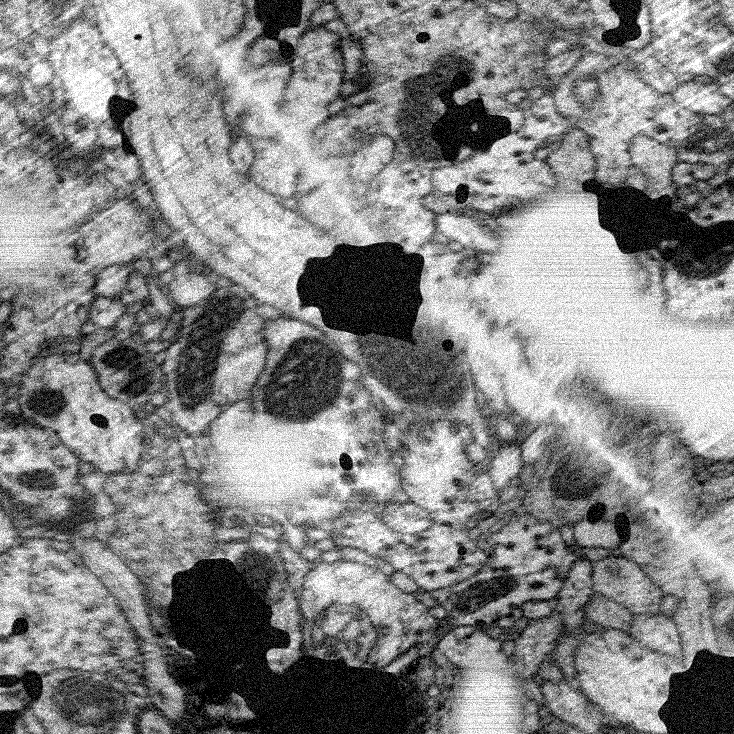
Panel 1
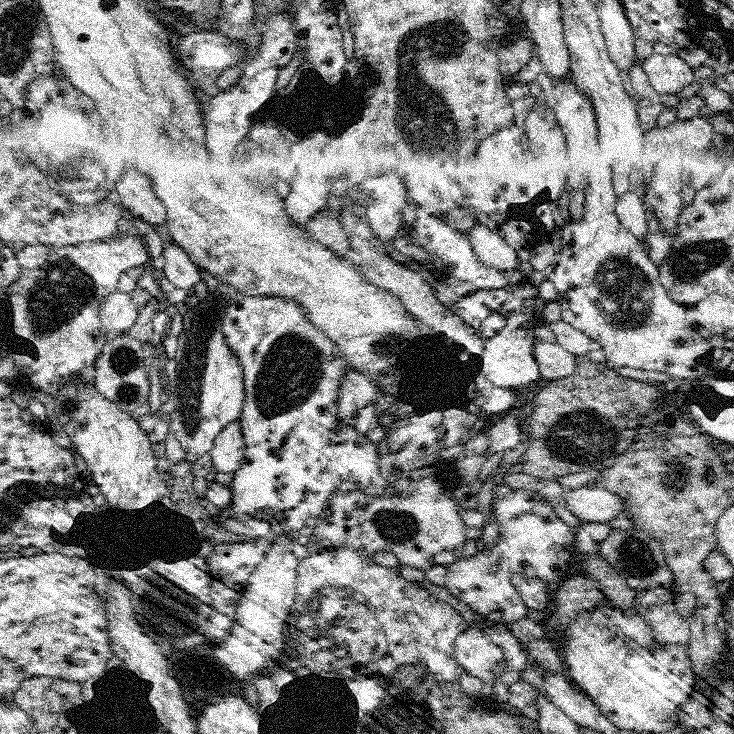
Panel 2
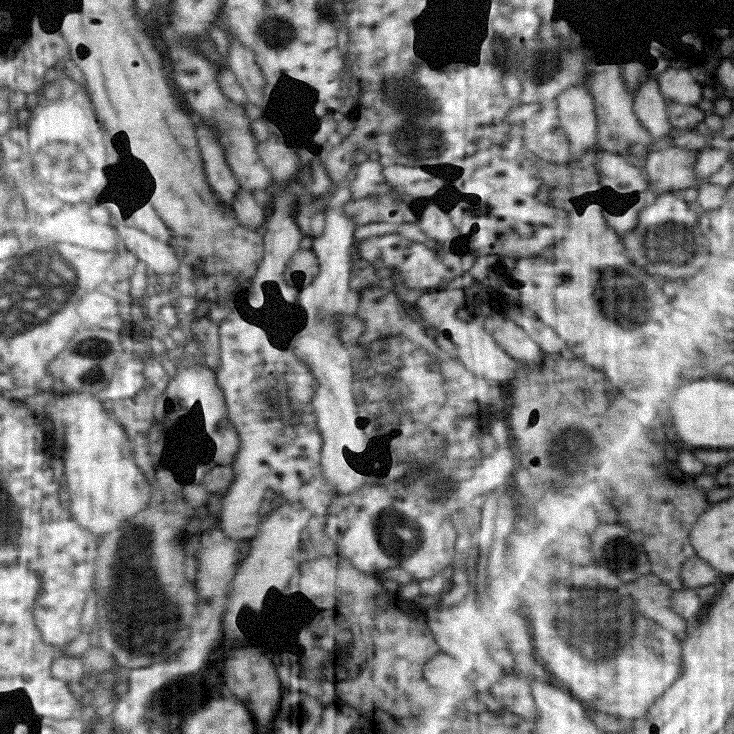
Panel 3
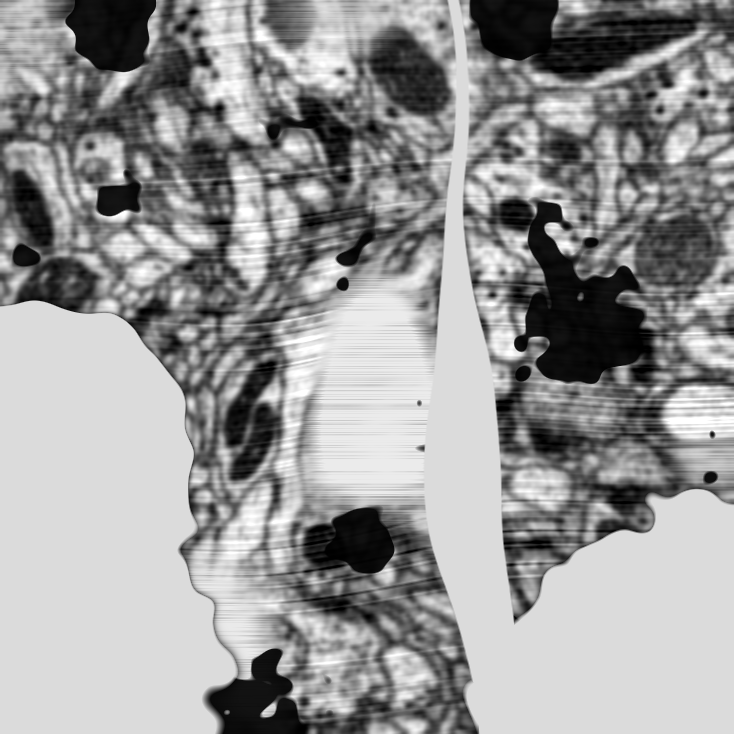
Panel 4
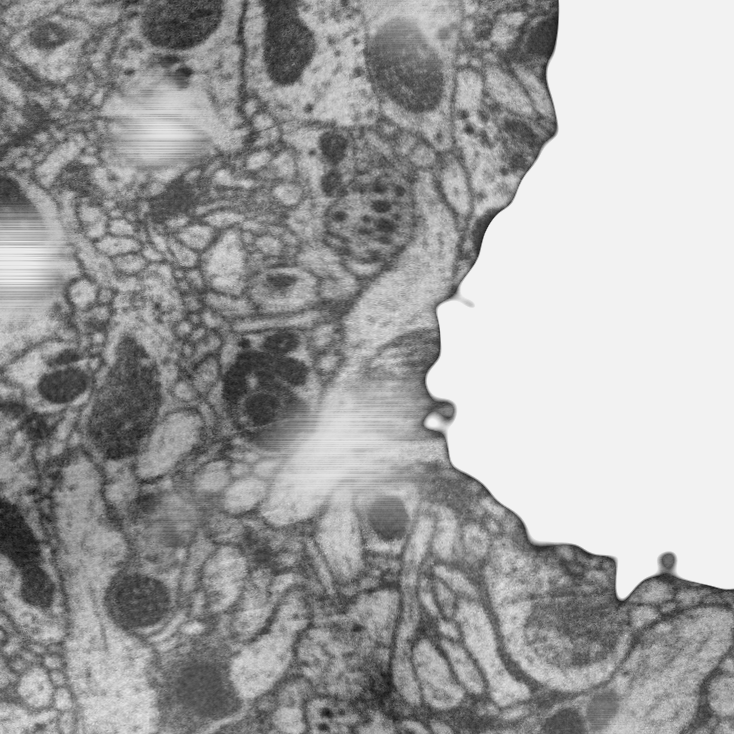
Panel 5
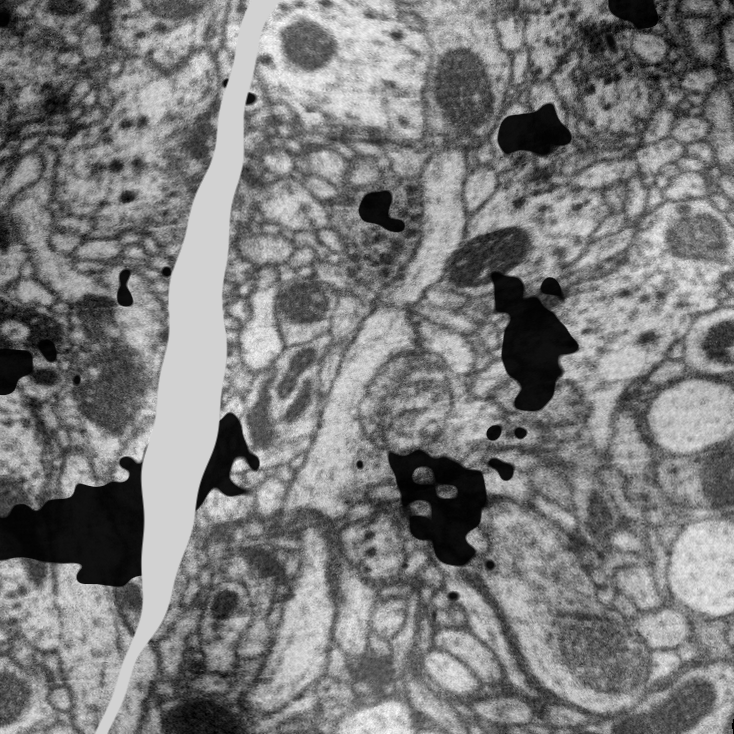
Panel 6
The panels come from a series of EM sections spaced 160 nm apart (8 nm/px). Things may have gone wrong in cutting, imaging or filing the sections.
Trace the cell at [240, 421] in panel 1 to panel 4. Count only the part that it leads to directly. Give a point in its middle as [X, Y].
[197, 475]

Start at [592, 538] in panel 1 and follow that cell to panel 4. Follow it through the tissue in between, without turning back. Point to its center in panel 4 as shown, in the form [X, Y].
[549, 488]

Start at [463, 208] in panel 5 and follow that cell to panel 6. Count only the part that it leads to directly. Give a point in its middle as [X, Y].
[480, 186]

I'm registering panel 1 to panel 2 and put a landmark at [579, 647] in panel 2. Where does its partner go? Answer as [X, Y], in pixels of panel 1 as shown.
[563, 643]

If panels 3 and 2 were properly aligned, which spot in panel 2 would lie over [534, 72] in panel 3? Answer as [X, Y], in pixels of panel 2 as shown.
[516, 45]

